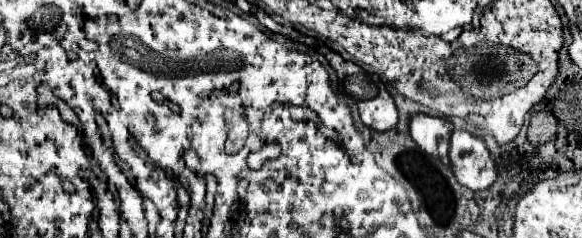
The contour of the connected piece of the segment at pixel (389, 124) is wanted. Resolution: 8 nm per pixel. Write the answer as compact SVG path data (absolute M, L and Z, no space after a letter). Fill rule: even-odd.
M377 82L379 94L371 100L357 100L361 122L373 130L385 132L397 124L397 108L381 82Z

